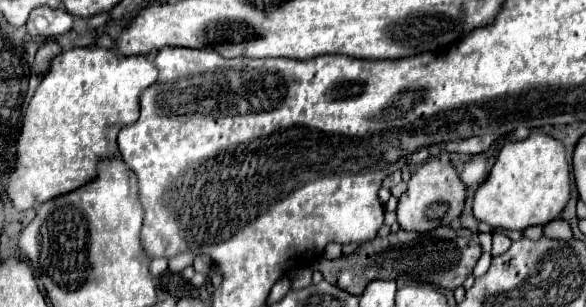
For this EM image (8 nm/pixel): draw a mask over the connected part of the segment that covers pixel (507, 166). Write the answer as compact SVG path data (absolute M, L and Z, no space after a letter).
M530 134L526 140L508 142L500 150L496 164L490 170L486 182L476 190L474 196L474 218L490 224L492 228L504 230L526 230L528 226L544 226L560 216L570 200L570 166L566 162L564 144L548 134Z

